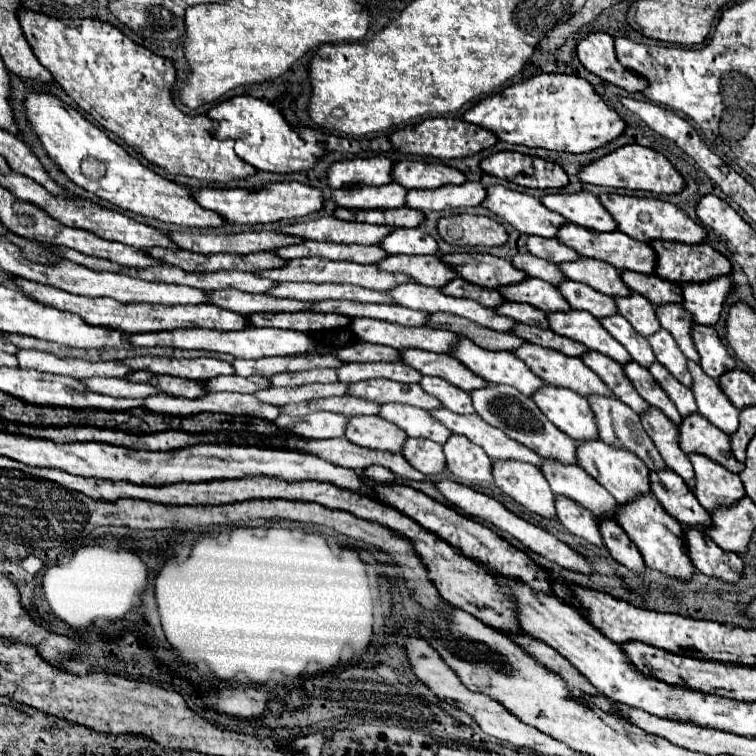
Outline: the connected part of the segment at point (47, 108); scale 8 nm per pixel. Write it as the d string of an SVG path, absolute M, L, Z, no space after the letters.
M30 93L24 107L28 113L28 121L38 133L48 155L78 187L98 195L104 201L110 201L120 209L132 211L142 217L158 219L164 223L176 223L200 229L226 225L226 219L222 215L200 207L188 187L164 179L154 171L150 171L148 167L144 167L138 159L128 155L126 149L108 139L108 135L100 127L84 119L76 109L68 107L58 97L46 93Z

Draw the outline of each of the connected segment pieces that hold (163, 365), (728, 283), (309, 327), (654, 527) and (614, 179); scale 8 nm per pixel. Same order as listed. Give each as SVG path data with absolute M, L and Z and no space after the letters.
M134 357L122 361L134 371L152 371L156 375L174 375L194 381L208 381L220 375L234 375L234 367L228 361L198 357L198 359L166 359L166 357Z
M716 277L706 283L688 283L684 291L684 309L694 315L694 323L716 325L726 297L730 295L734 283L730 277Z
M300 311L300 313L256 313L248 317L252 327L278 327L278 329L294 329L294 331L328 331L336 327L348 327L352 317L338 313L316 313L316 311Z
M642 495L636 497L632 503L622 505L616 513L618 525L628 533L628 537L634 541L638 551L642 553L646 565L650 569L656 569L668 577L688 581L692 579L696 567L692 567L692 561L688 559L686 547L684 547L684 527L666 513L666 509L660 505L660 501L654 495Z
M624 145L616 149L614 153L582 167L580 171L582 183L594 183L594 185L608 185L616 189L634 189L634 191L652 191L652 193L680 193L684 189L684 177L678 173L678 169L658 151L642 145Z

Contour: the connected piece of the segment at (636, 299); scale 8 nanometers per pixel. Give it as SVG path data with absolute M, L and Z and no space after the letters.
M634 293L630 297L616 297L616 305L618 305L618 313L626 317L640 335L650 337L660 329L660 321L656 319L654 305L640 293Z

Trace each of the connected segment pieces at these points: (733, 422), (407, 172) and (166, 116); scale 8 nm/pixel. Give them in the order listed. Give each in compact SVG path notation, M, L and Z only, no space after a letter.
M688 361L688 371L694 379L692 393L696 397L698 413L702 417L706 417L712 425L722 429L726 435L732 435L738 429L740 411L720 391L720 383L716 379L708 377L698 363Z
M398 161L394 165L392 177L406 189L436 189L442 185L462 185L466 175L444 163L424 163L424 161Z
M30 9L20 11L18 19L36 59L52 73L54 81L66 91L66 95L72 97L82 111L90 113L104 129L112 131L128 147L144 155L146 161L174 175L188 175L202 181L218 181L218 183L246 179L256 173L256 169L250 163L244 163L234 153L232 139L218 139L212 133L216 121L208 119L208 115L192 117L176 109L176 105L170 99L170 89L174 85L172 61L154 55L142 45L136 45L116 27L112 27L110 23L102 23L98 19L54 19L48 15L38 15Z

